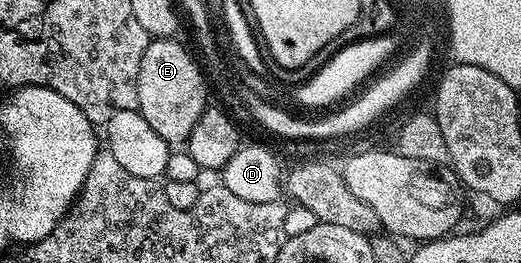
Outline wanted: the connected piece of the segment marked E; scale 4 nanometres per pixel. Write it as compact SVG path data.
M150 38L147 49L143 53L143 61L139 61L137 110L147 121L147 125L151 125L151 129L155 129L155 133L159 133L159 137L163 137L171 145L184 144L188 140L191 129L195 129L195 121L199 121L199 117L183 117L183 97L187 99L189 87L191 93L195 95L193 89L199 87L197 79L196 67L193 67L193 63L190 63L181 48L161 49L161 39Z

